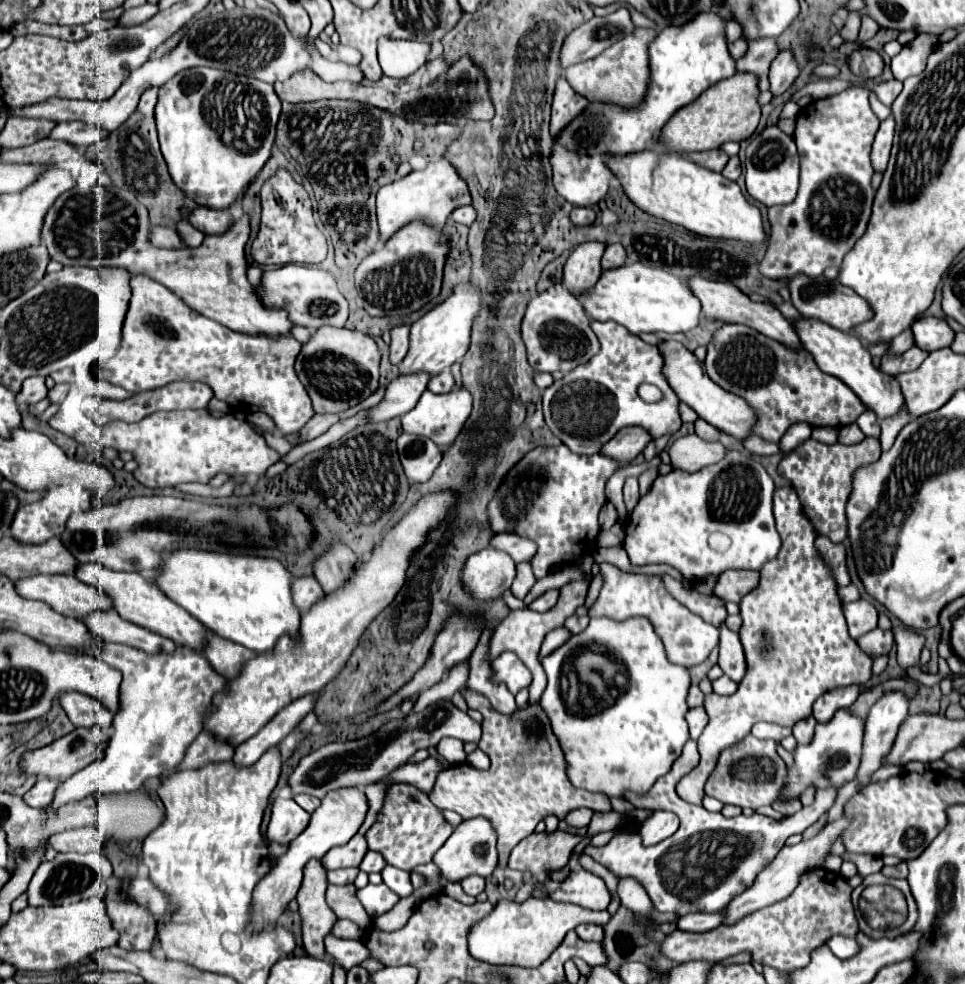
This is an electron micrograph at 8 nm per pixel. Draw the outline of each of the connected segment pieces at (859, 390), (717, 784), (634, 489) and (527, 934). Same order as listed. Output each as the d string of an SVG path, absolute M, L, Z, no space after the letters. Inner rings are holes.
M800 318L800 320L792 322L792 326L794 326L802 346L814 356L818 368L830 376L840 378L848 388L852 388L852 392L868 408L872 408L880 420L884 420L900 410L900 406L904 404L904 398L902 398L898 380L890 374L884 374L880 368L876 368L872 364L870 352L860 344L860 340L854 334L834 330L828 324L824 324L820 320L812 320L812 318Z
M746 736L742 742L722 750L718 766L708 778L706 794L720 800L722 804L734 804L740 808L756 810L760 806L772 806L786 778L786 764L776 752L776 746L776 740L758 740L754 736Z
M628 478L628 482L624 484L624 504L626 504L626 514L630 516L632 510L636 508L640 500L640 492L638 492L638 478Z
M528 898L522 904L502 900L498 906L492 910L488 918L482 918L472 930L470 930L470 950L472 956L478 960L484 960L488 964L496 966L522 966L522 968L536 968L540 966L562 942L566 932L574 930L578 924L608 924L610 914L608 910L604 912L594 912L594 910L584 910L580 906L572 904L558 904L552 902L550 898L546 900L536 900Z

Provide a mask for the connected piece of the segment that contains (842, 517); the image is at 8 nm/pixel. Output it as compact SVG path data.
M808 438L804 444L794 448L790 454L782 458L778 464L778 474L784 476L792 488L796 490L802 510L806 518L812 522L814 530L818 536L830 538L834 544L846 540L846 500L850 494L850 478L854 470L862 464L876 462L880 458L880 440L878 438L864 438L862 442L854 446L844 446L844 444L822 444L812 438Z

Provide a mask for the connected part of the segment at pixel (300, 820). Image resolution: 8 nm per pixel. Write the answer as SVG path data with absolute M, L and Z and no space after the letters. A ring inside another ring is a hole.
M276 798L272 804L272 818L268 824L268 840L288 846L296 836L300 836L300 830L304 830L310 822L310 814L300 808L292 798Z

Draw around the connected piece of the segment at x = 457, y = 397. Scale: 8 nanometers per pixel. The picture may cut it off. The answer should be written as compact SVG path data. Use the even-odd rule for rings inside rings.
M464 386L460 390L452 390L448 394L432 394L430 390L426 390L422 394L422 398L418 400L418 404L402 416L402 428L408 434L426 436L432 442L436 442L438 446L442 446L442 444L450 446L456 440L458 432L464 428L470 412L472 412L472 394Z

